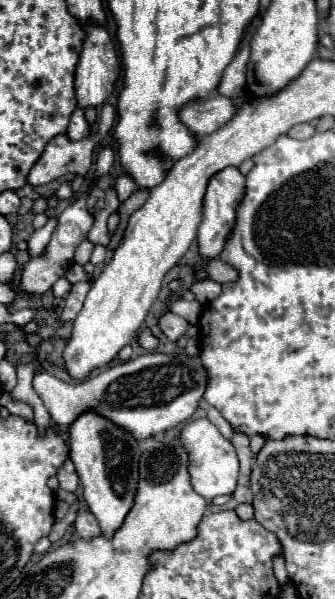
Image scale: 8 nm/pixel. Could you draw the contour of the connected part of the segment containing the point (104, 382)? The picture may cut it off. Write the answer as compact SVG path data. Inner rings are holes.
M148 351L130 361L116 363L100 375L90 377L78 385L64 383L46 371L36 371L34 387L44 401L50 417L62 429L68 429L68 425L86 409L94 409L130 431L140 441L164 433L192 417L206 389L206 371L198 355L164 355Z

